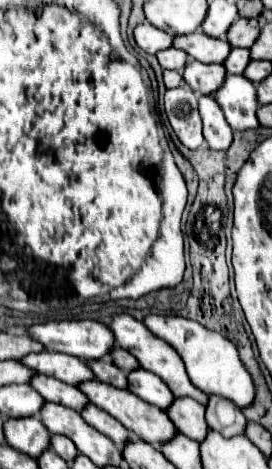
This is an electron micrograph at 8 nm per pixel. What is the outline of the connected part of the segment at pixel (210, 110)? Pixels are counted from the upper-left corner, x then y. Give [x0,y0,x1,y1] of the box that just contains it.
[200,96,232,150]

